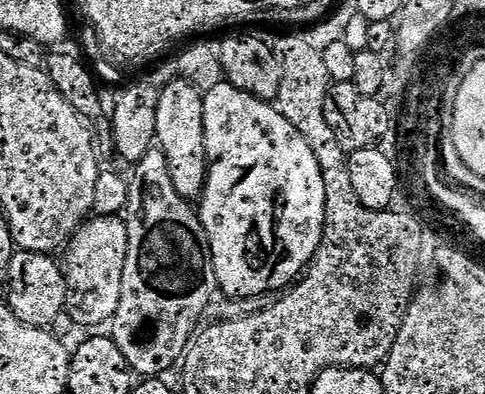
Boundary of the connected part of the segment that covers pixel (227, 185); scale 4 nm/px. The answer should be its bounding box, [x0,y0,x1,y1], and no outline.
[198,80,326,300]

